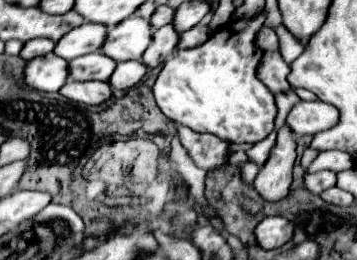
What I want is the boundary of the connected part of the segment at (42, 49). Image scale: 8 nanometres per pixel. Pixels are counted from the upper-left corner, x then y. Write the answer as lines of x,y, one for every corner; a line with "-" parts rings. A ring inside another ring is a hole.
40,38
40,40
28,40
26,44
24,44
24,48
20,50
20,58
24,58
24,60
30,60
30,58
36,58
36,56
42,56
42,54
48,54
48,52
52,52
54,50
54,42
50,42
50,40
46,40
46,38

